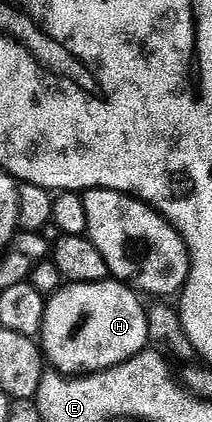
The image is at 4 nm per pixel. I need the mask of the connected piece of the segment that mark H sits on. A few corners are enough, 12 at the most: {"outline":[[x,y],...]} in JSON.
{"outline":[[112,279],[62,284],[39,344],[62,375],[146,352],[148,312]]}

